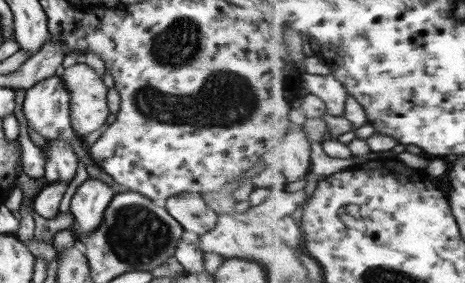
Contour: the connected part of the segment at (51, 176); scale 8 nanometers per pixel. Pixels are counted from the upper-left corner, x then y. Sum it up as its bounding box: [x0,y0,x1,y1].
[40,139,78,182]

